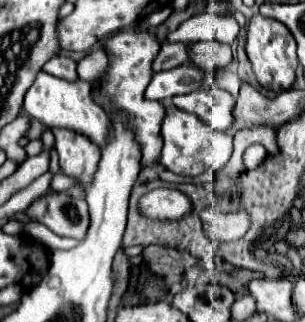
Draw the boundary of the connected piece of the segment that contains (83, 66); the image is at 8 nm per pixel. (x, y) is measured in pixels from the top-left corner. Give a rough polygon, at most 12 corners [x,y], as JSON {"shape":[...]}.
{"shape":[[96,47],[78,61],[78,77],[92,83],[104,73],[108,55]]}

